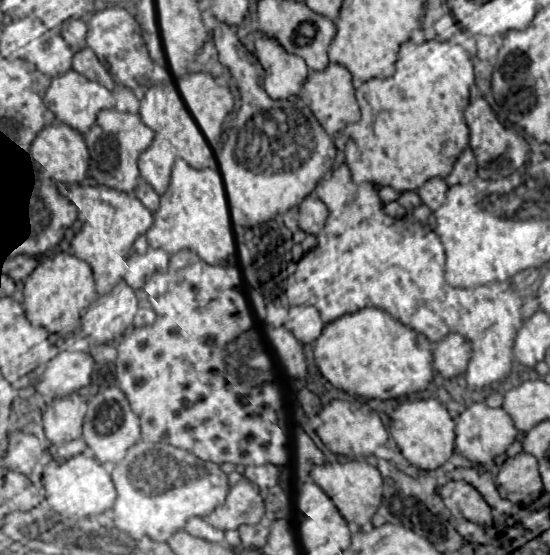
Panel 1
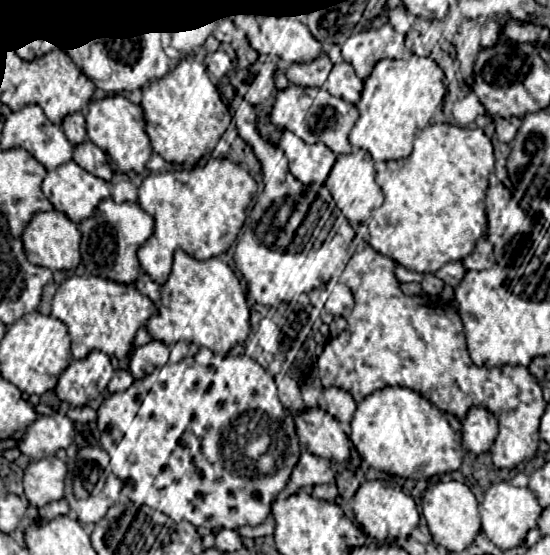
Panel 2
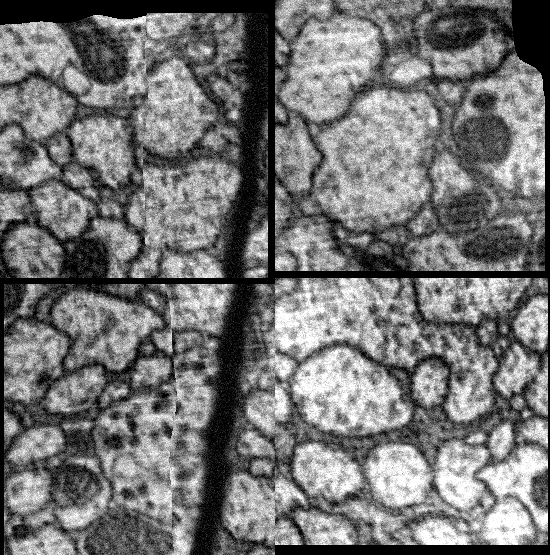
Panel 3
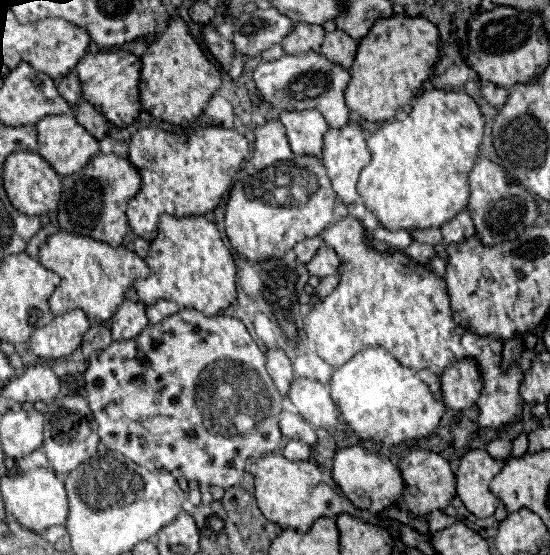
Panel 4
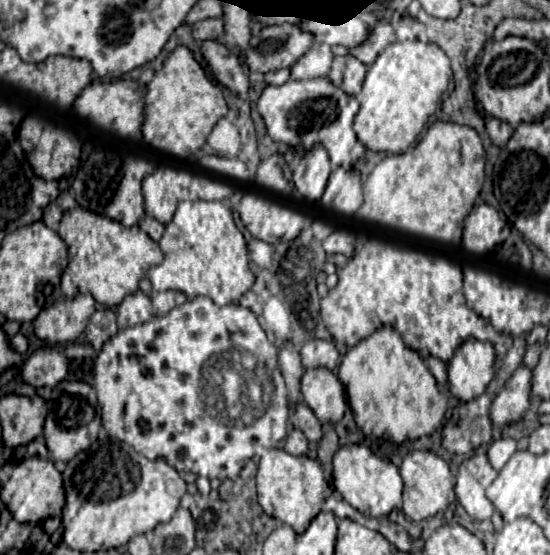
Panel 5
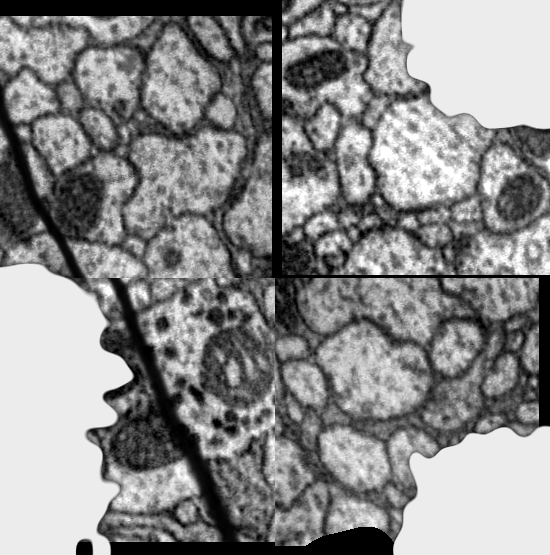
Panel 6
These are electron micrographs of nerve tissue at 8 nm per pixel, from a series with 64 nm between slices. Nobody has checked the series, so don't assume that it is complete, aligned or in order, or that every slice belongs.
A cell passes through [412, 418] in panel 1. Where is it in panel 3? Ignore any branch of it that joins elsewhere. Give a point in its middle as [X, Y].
[398, 470]

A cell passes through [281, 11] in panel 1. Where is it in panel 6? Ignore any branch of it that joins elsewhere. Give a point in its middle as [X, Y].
[306, 70]

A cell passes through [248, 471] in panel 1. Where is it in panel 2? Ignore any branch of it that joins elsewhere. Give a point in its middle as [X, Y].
[227, 541]

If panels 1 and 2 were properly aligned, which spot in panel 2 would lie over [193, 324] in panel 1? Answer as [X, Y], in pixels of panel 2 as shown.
[194, 411]

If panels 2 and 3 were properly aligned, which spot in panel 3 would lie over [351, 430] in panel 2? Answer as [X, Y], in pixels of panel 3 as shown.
[291, 388]

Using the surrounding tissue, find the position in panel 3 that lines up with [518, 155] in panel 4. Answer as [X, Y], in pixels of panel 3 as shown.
[479, 150]

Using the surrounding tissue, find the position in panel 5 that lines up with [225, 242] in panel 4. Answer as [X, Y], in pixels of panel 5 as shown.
[238, 226]

